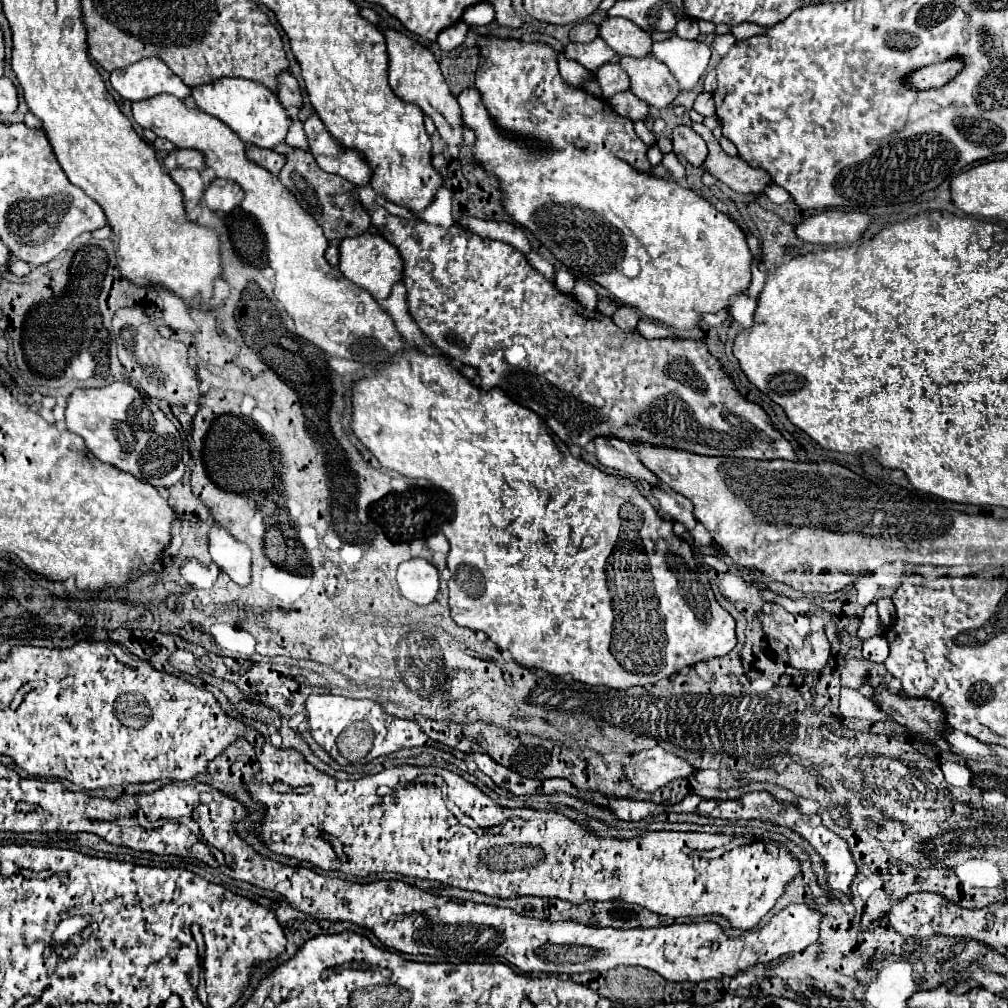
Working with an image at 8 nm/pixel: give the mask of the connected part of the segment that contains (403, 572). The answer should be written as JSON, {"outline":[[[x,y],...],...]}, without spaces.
{"outline":[[[410,558],[398,568],[398,586],[404,598],[416,604],[430,604],[440,588],[438,570],[432,562],[424,558]]]}

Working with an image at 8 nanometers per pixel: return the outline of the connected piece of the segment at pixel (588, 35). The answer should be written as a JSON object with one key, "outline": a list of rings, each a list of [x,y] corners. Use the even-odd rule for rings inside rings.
{"outline":[[[580,22],[570,30],[570,42],[592,42],[598,38],[598,26],[592,22]]]}

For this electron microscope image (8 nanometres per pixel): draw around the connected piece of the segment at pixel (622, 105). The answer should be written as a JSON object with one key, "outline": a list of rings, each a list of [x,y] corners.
{"outline":[[[630,90],[614,94],[610,98],[610,104],[612,104],[614,112],[618,112],[618,115],[627,117],[633,122],[646,118],[650,109],[646,102],[636,98]]]}

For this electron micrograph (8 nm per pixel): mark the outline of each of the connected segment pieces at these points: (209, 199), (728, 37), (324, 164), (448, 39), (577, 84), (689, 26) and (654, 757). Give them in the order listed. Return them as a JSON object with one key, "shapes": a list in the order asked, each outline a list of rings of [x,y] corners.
{"shapes":[[[[216,178],[206,188],[206,194],[204,194],[206,206],[210,210],[222,210],[222,212],[230,212],[236,206],[240,206],[242,198],[244,198],[244,192],[238,184],[230,182],[230,180],[220,180],[220,178]]],[[[728,32],[728,34],[722,34],[722,36],[716,36],[714,38],[714,42],[712,42],[712,48],[720,54],[720,56],[724,56],[730,48],[732,48],[732,44],[736,42],[736,38]]],[[[312,114],[304,122],[304,132],[310,144],[310,152],[324,172],[338,174],[356,186],[366,186],[370,182],[370,168],[362,154],[354,148],[340,146],[324,128],[318,114]]],[[[458,20],[454,26],[450,26],[450,30],[442,30],[442,34],[438,34],[438,46],[442,50],[454,50],[458,46],[462,46],[464,38],[466,38],[466,32],[468,32],[468,24],[464,20]]],[[[564,56],[558,58],[558,68],[560,68],[560,74],[566,80],[566,84],[570,84],[574,88],[584,88],[584,82],[588,82],[588,80],[594,78],[592,70],[588,72],[584,66],[580,66],[576,62],[570,62]]],[[[682,16],[676,24],[676,36],[684,38],[686,40],[695,40],[700,36],[700,28],[698,28],[698,22],[690,16]]],[[[650,748],[638,754],[632,754],[626,760],[624,772],[634,782],[634,786],[646,792],[654,792],[676,778],[692,776],[696,770],[676,754],[670,754],[662,748]]]]}

